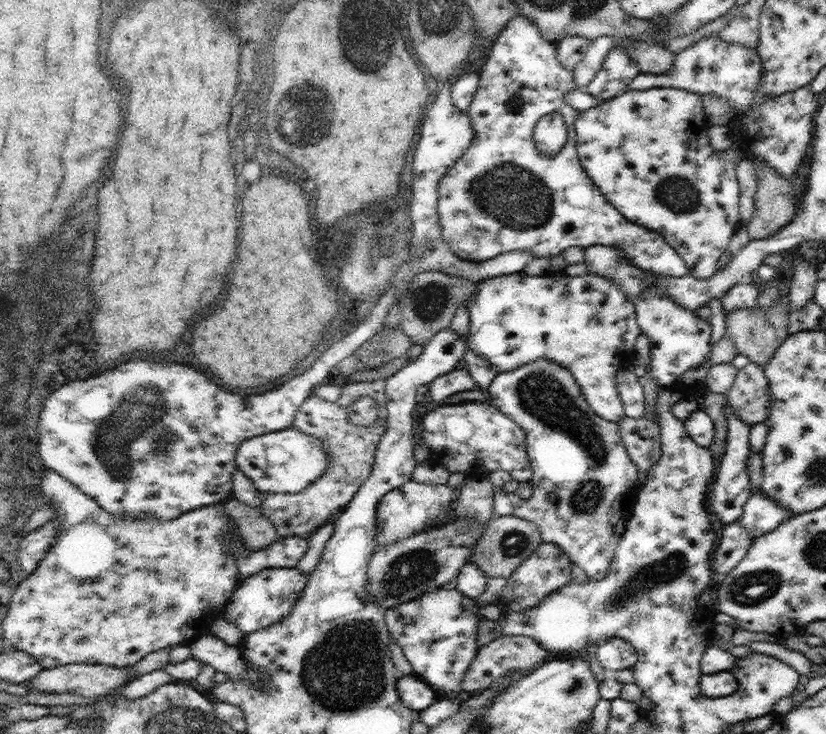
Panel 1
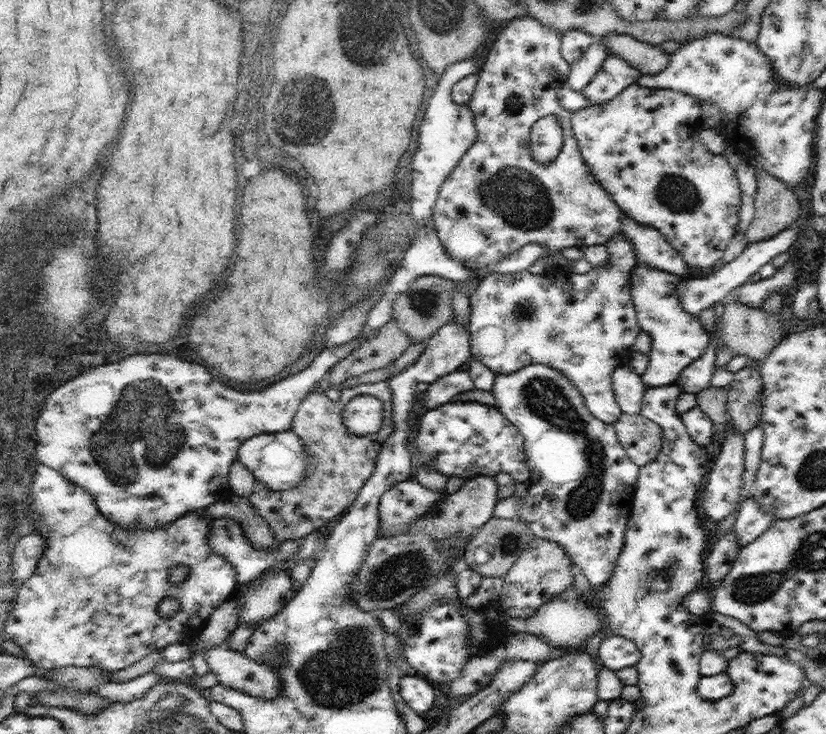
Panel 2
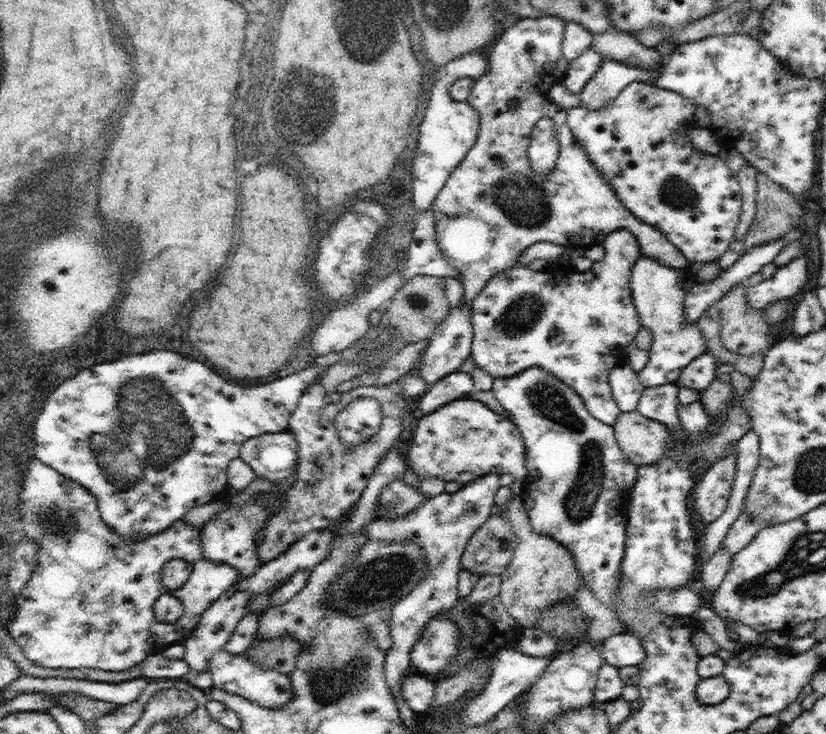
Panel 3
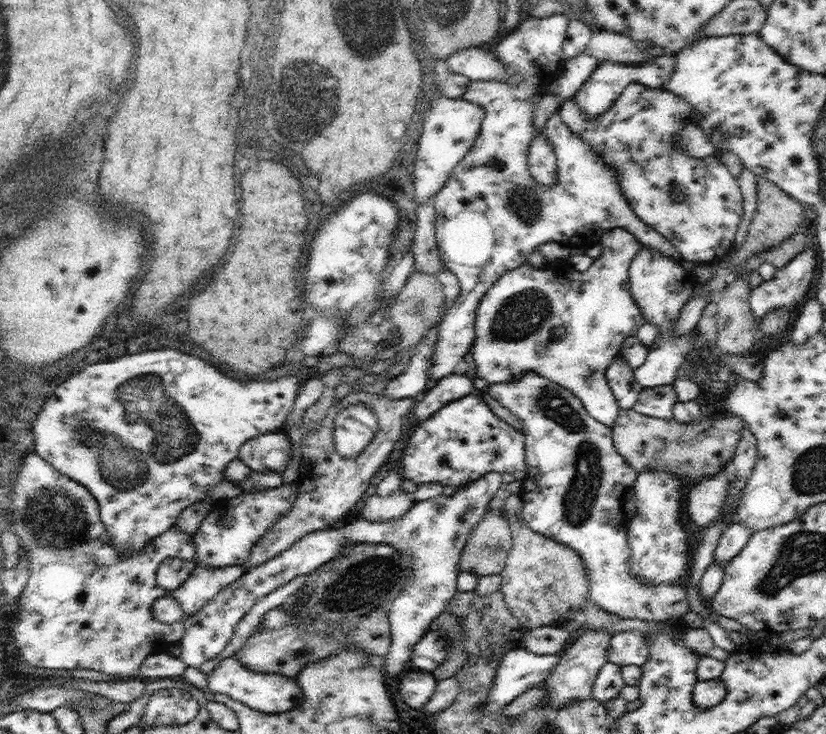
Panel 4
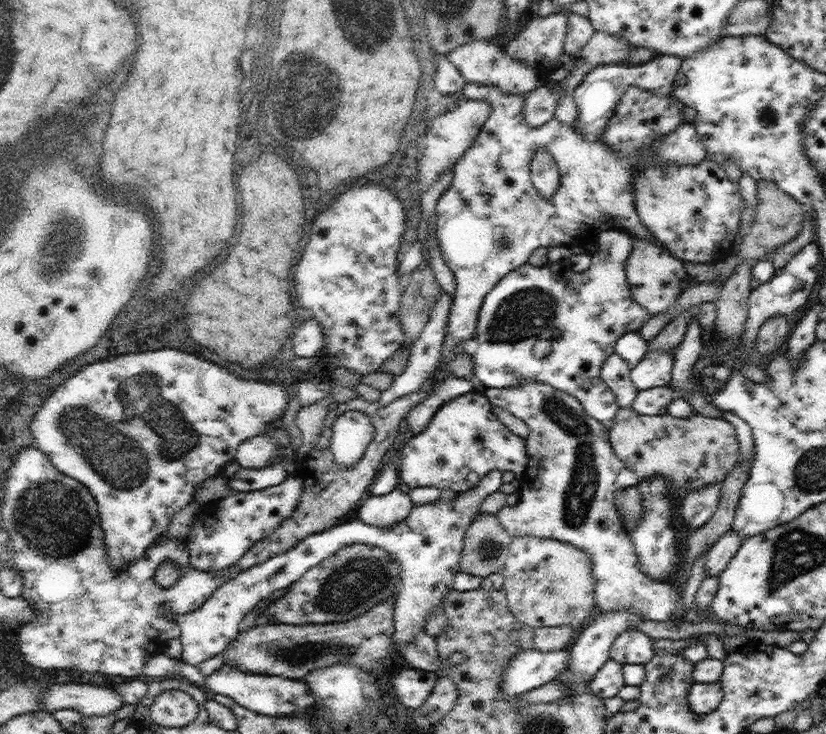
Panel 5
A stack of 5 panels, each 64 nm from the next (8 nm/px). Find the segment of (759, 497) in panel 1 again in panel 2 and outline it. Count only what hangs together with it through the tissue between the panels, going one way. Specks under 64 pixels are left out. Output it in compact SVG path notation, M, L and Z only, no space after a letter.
M747 498L739 504L737 520L733 524L733 530L739 538L739 546L751 544L757 536L765 534L769 526L775 522L775 516L771 512L765 512L753 498Z

